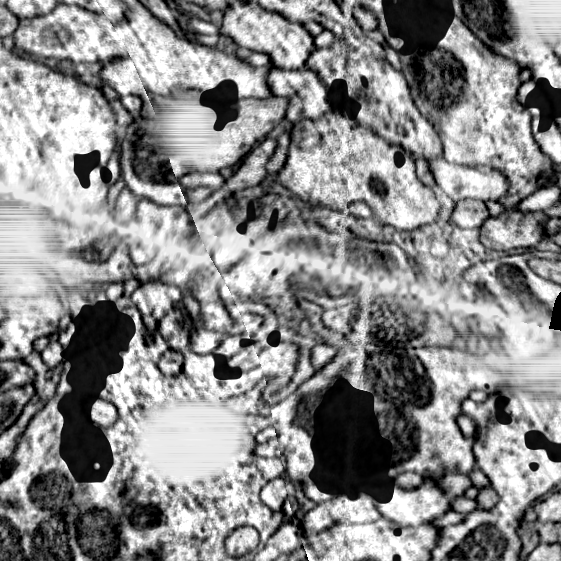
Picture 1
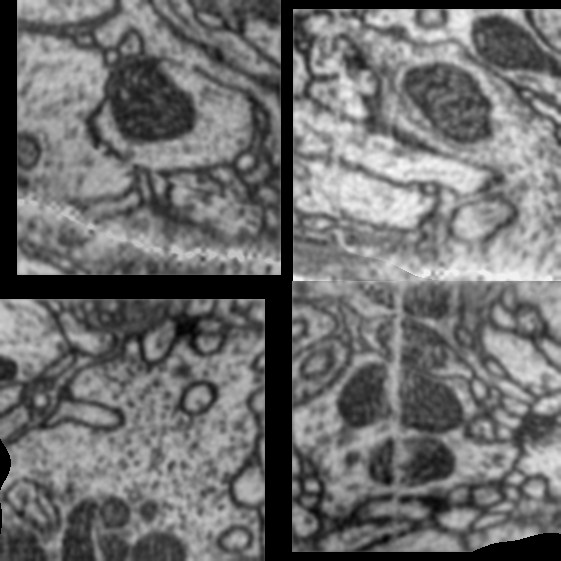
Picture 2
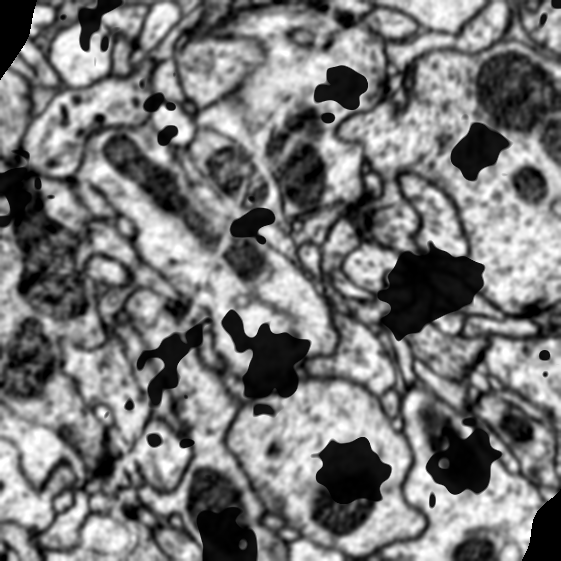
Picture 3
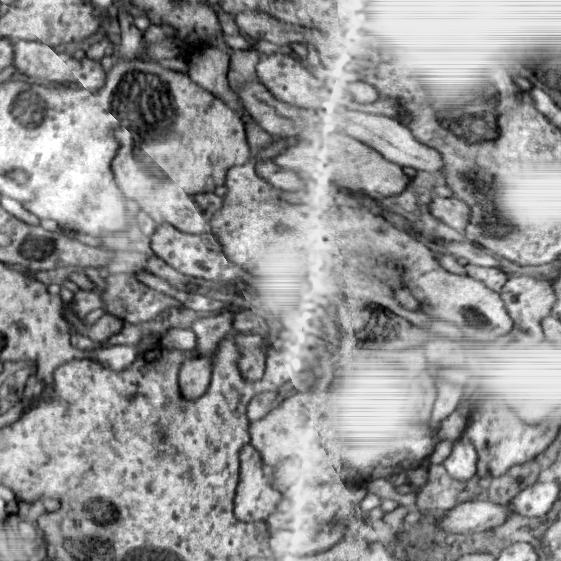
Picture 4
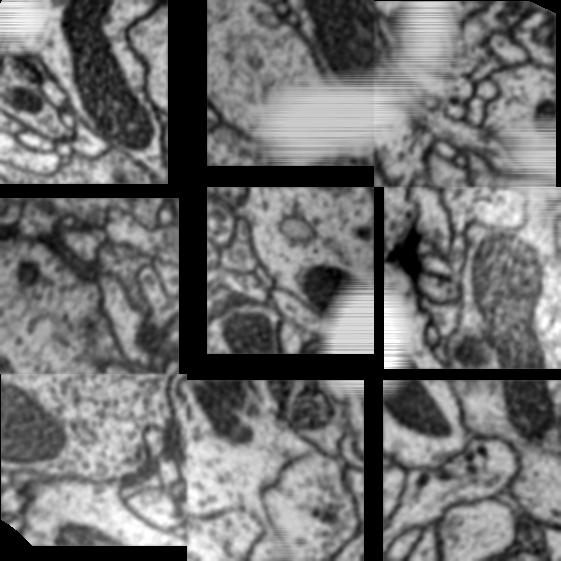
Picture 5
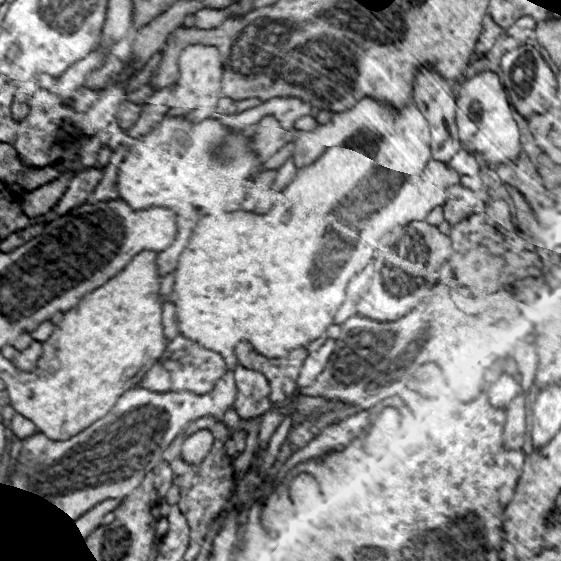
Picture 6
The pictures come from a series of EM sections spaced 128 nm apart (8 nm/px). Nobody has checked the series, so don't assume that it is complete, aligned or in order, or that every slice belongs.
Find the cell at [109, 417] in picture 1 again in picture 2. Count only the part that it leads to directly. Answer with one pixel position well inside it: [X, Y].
[91, 414]

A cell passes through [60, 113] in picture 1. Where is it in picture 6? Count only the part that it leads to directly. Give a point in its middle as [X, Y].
[53, 482]

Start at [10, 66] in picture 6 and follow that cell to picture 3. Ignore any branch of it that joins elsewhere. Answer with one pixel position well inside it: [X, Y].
[15, 501]

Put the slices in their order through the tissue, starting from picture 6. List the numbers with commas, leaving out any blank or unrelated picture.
6, 5, 3, 4, 2, 1

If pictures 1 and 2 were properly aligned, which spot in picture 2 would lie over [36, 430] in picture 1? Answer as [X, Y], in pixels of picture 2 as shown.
[51, 440]

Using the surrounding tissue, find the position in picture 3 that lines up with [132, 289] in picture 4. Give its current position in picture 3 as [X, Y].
[419, 344]

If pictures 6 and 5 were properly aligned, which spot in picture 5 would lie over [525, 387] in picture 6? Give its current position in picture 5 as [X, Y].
[155, 479]

